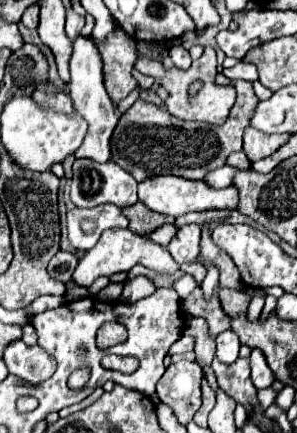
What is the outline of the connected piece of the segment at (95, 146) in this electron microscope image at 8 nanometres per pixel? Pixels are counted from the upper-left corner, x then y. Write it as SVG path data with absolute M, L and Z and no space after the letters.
M76 38L74 40L74 54L70 58L70 98L74 102L74 108L86 118L88 122L88 134L80 146L80 150L76 152L76 158L90 158L94 162L108 162L110 160L110 136L120 120L120 116L124 114L124 110L138 100L140 87L137 86L124 102L120 102L118 106L108 98L108 92L104 88L102 82L102 58L96 50L96 46L90 42L90 38Z

